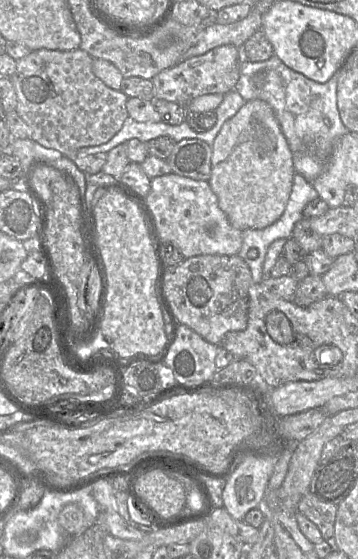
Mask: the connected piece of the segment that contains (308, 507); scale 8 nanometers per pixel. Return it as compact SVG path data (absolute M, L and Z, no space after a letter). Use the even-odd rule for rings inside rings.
M309 491L299 501L298 512L318 527L324 540L334 537L337 505L322 502Z

